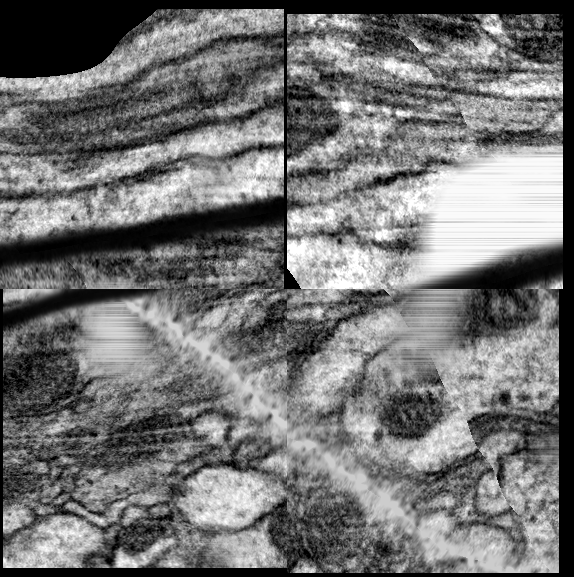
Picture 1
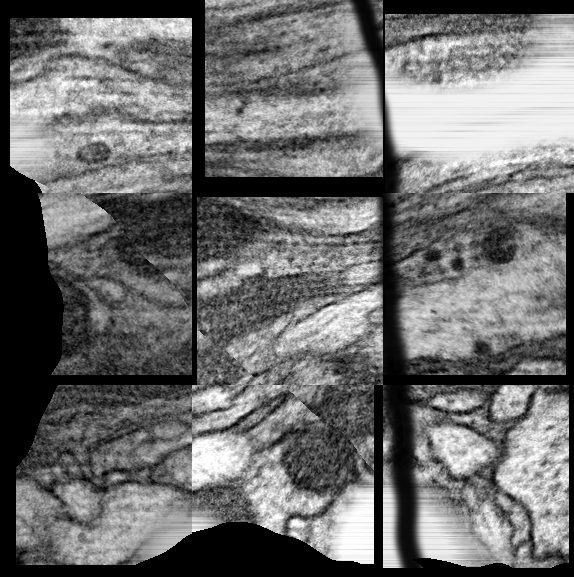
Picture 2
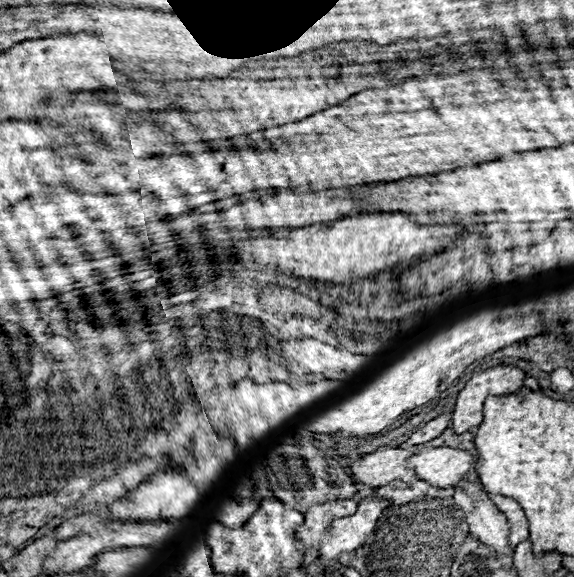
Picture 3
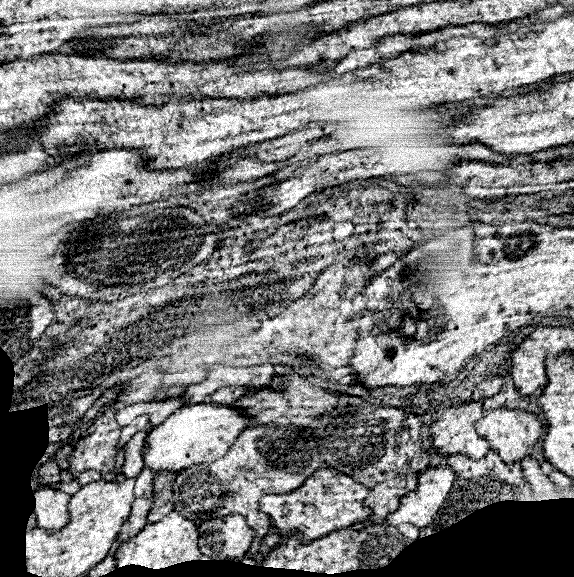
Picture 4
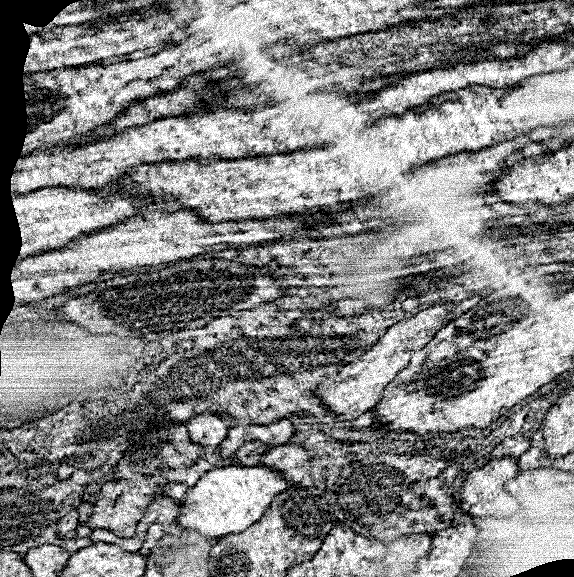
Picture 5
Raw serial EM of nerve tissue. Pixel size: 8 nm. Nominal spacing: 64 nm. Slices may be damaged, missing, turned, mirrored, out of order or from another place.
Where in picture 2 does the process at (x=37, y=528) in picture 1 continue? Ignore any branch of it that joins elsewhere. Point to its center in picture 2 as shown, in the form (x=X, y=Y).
(x=133, y=512)

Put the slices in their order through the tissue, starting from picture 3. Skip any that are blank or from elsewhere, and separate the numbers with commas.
3, 2, 4, 5, 1

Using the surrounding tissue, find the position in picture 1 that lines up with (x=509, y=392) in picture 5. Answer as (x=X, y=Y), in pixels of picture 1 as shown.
(x=447, y=449)

